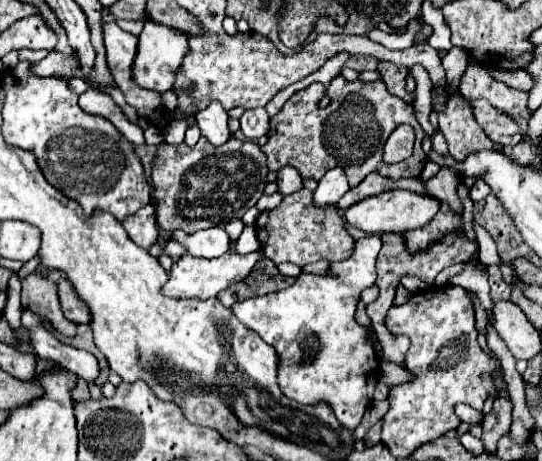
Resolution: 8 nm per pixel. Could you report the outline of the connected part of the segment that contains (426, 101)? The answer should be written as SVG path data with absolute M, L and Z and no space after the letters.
M416 64L410 68L410 74L416 80L416 100L414 100L416 120L418 120L418 124L426 136L434 136L434 130L428 122L428 112L430 112L430 78L428 78L428 72Z

